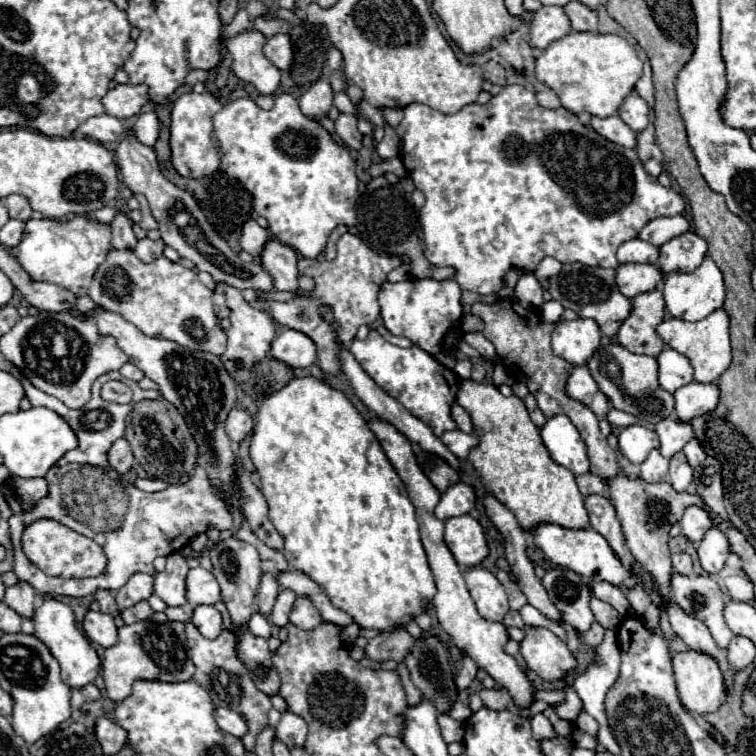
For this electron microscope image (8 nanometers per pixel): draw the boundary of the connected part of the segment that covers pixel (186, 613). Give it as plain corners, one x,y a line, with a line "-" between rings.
178,606
178,608
166,608
164,612
170,620
178,620
178,622
190,622
192,620
192,606

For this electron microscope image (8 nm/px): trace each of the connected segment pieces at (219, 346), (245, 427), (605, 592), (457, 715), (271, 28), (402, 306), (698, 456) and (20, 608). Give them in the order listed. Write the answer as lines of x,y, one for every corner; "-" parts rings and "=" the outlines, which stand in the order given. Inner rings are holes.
110,248
88,290
88,296
96,304
118,312
146,336
172,340
180,346
220,356
226,348
226,334
218,326
212,294
214,292
198,280
194,270
188,270
164,256
146,264
134,256
132,248
=
234,408
226,418
226,434
232,442
242,442
254,428
254,420
248,412
=
594,582
592,592
594,592
596,598
600,598
600,600
612,604
624,618
634,614
632,608
630,608
630,602
626,600
626,594
622,592
622,588
612,586
612,584
608,584
608,582
=
456,702
448,714
450,714
454,720
466,722
466,720
472,716
472,710
470,710
466,704
462,704
462,702
=
256,18
252,28
262,32
266,38
270,38
270,36
276,36
276,34
288,34
290,24
284,22
284,20
262,20
262,18
=
408,278
402,282
384,282
378,292
378,302
382,308
384,326
394,336
404,336
424,348
426,352
438,356
440,342
450,328
460,324
462,304
460,286
456,280
434,280
434,278
=
690,440
690,442
684,446
682,452
686,454
686,458
688,458
688,462
690,462
692,466
698,466
698,464
702,464
702,460
706,460
706,452
704,452
702,444
698,444
698,440
=
18,582
18,584
10,586
10,588
6,588
4,602
6,602
10,608
14,608
20,616
32,618
32,614
34,614
34,604
36,604
36,592
34,592
34,588
30,588
30,584

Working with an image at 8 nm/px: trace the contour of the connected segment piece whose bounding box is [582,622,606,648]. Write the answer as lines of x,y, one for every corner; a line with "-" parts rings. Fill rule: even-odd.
594,622
594,624
592,624
592,628
590,628
588,632
584,632
584,634
582,634
582,640
584,640
590,648
596,648
596,646
602,642
604,632
606,632
606,630
604,630
598,622

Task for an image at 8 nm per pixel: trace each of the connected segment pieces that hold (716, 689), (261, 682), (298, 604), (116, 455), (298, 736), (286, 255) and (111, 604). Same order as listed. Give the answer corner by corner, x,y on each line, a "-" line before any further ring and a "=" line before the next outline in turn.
688,648
686,652
676,652
672,656
672,668
684,708
700,716
720,708
726,686
722,684
722,668
718,668
716,660
=
244,632
240,636
238,658
246,664
250,678
254,680
256,688
264,694
272,696
278,694
280,676
272,664
272,654
268,650
268,642
262,638
254,638
252,634
=
298,596
290,612
290,622
302,630
312,630
322,624
322,616
318,616
318,608
314,608
306,596
=
120,438
120,440
116,440
112,444
112,448
108,452
108,460
110,460
112,468
118,470
120,474
128,474
136,464
136,458
134,458
134,454
130,450
130,444
124,438
=
284,712
282,714
282,720
280,724
276,726
278,730
278,738
290,748
290,746
304,746
306,742
306,736
308,736
308,728
306,728
306,722
292,714
292,712
=
270,240
262,252
262,268
274,276
274,286
280,292
294,292
304,294
298,288
298,268
296,268
298,256
296,252
282,244
280,240
=
98,590
98,592
96,592
96,600
98,600
100,610
102,610
104,614
110,614
110,616
116,618
116,614
118,614
118,606
116,606
116,602
114,602
114,594
112,594
112,592

